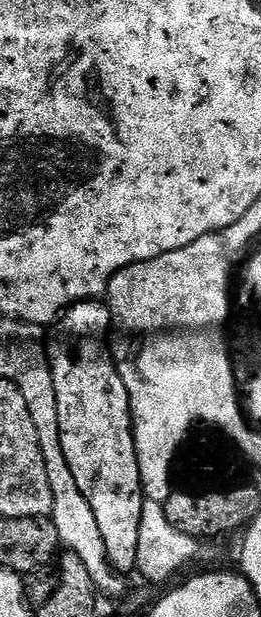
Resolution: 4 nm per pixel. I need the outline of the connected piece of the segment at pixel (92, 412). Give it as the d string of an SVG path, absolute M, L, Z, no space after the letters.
M97 300L75 302L58 317L52 330L47 338L47 353L49 366L53 369L55 400L59 404L59 440L63 444L63 456L67 456L67 464L75 476L75 484L79 484L79 492L87 496L87 504L91 504L91 512L95 512L95 520L107 548L107 560L116 573L129 576L137 569L139 522L146 497L141 489L129 393L119 376L111 349L109 307Z

